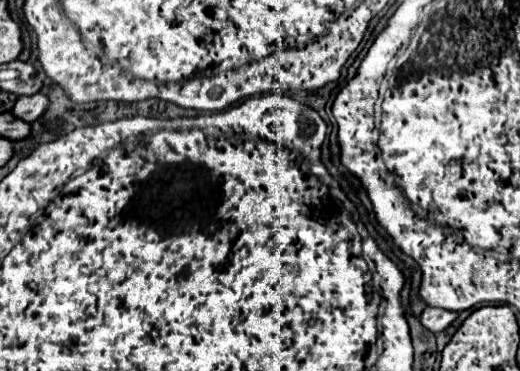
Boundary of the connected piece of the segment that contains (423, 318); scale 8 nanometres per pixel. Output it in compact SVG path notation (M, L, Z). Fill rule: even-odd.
M426 308L422 314L420 314L420 324L424 328L428 328L430 332L442 332L458 314L456 312L450 312L450 310L442 310L442 308Z

